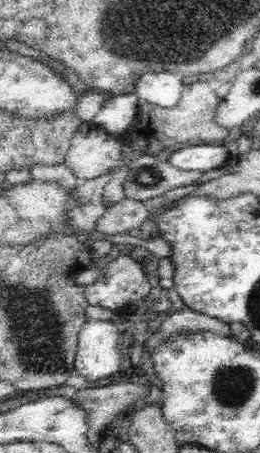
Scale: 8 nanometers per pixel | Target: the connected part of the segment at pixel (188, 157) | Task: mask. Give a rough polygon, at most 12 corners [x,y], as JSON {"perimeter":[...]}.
{"perimeter":[[226,142],[197,145],[171,155],[181,171],[203,174],[225,167]]}

